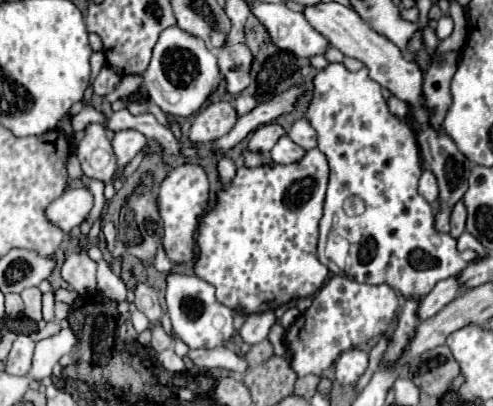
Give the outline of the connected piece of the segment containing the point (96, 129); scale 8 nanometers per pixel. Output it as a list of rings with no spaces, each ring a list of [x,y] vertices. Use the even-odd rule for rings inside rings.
[[[89,124],[85,128],[85,138],[75,148],[75,154],[81,162],[83,174],[89,178],[97,178],[105,184],[105,198],[109,200],[115,194],[111,180],[117,162],[111,140],[107,140],[107,130],[101,124]]]

